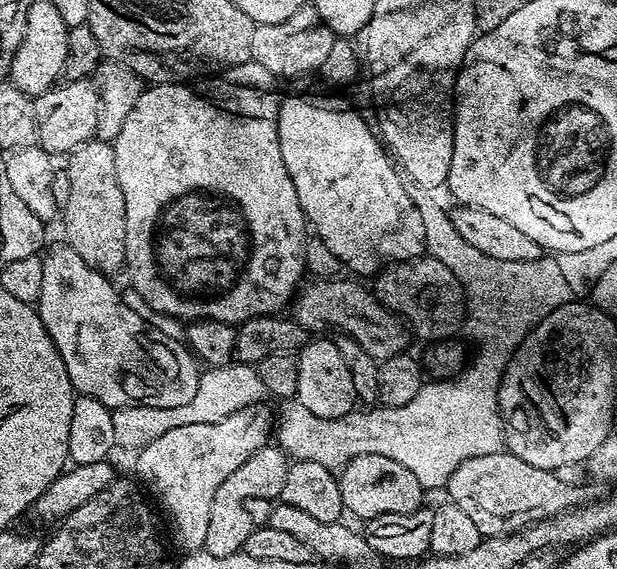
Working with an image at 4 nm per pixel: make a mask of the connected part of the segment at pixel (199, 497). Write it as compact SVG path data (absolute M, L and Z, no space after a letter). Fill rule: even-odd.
M257 403L226 415L226 419L218 419L218 423L190 423L190 427L174 427L174 431L158 435L158 439L142 446L135 454L135 476L139 484L150 497L152 492L151 500L157 506L160 504L164 508L172 524L172 533L184 551L196 551L203 546L215 489L250 455L254 455L254 451L269 444L273 429L274 413L264 403Z

